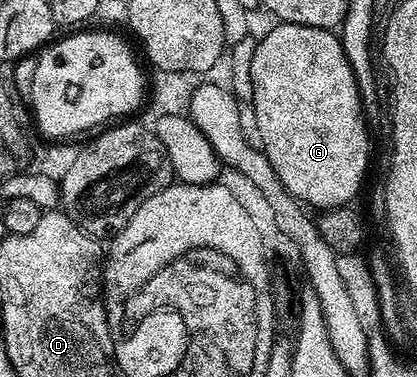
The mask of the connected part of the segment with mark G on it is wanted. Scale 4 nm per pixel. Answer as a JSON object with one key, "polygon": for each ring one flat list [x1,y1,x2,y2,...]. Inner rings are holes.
{"polygon":[[278,22,276,26,256,40,254,55,250,59,255,130,261,138,259,147,270,159,279,180,302,204,318,209,352,204,352,199,361,191,361,182,369,167,370,128,344,46,332,30,284,22]]}

